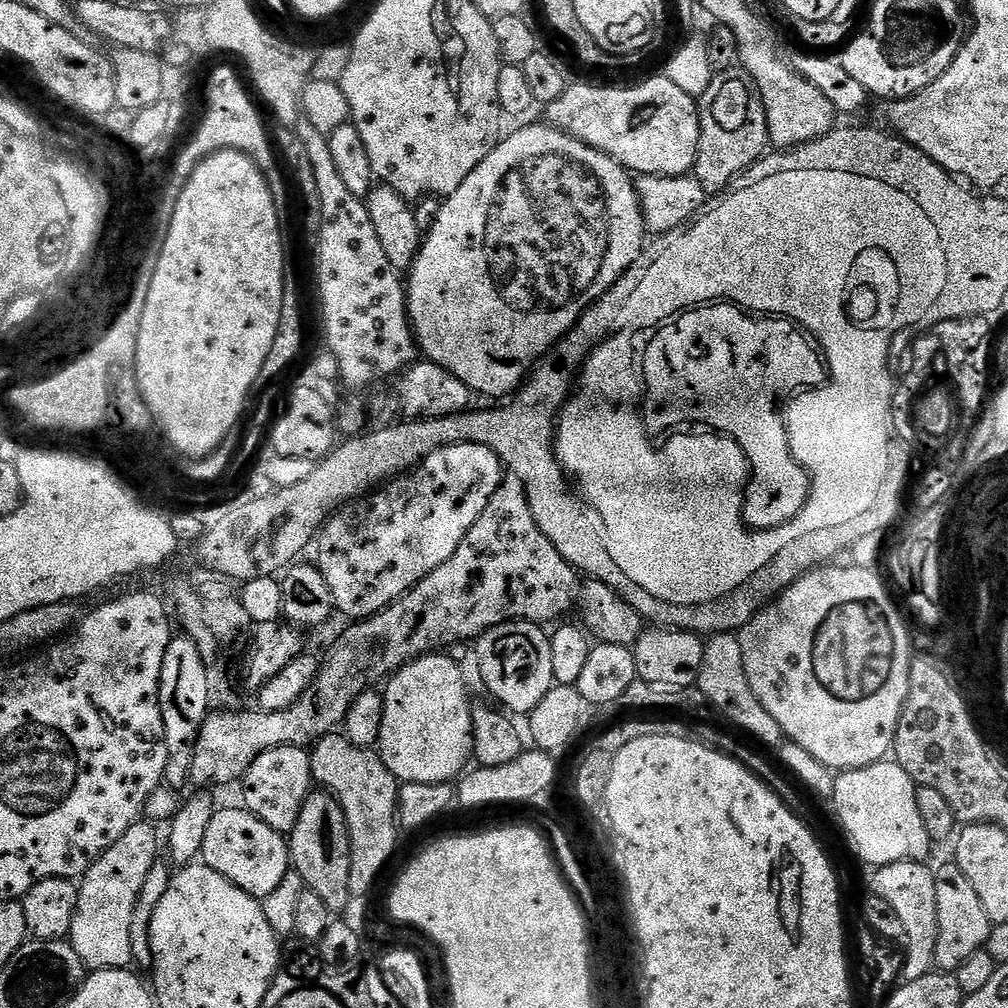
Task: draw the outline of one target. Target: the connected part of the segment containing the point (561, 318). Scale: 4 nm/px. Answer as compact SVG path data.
M547 122L528 124L507 136L508 133L492 149L490 155L468 175L466 182L458 186L456 193L441 203L437 218L423 237L420 253L406 276L408 323L412 325L412 334L416 337L419 351L423 355L425 352L428 355L425 357L431 363L440 364L449 372L453 372L473 393L504 396L500 398L511 397L525 383L530 372L527 360L539 360L549 348L567 336L580 315L595 300L601 300L608 292L613 291L617 287L615 284L620 279L623 281L633 271L632 263L639 258L640 251L644 248L644 236L646 237L644 215L640 209L640 199L633 177L628 169L622 167L614 158Z

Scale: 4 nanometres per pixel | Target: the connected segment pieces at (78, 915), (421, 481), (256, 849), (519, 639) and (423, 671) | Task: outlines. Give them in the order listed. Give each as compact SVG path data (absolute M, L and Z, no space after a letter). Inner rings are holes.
M137 822L114 842L114 846L100 855L88 867L78 884L78 902L70 933L70 943L84 963L85 969L101 972L111 968L128 968L133 963L132 943L130 942L130 918L134 918L134 910L138 902L138 894L142 890L142 882L146 882L146 874L150 874L150 866L158 862L156 856L156 832L148 822Z
M446 445L435 449L429 456L399 478L389 479L383 486L369 491L363 498L341 504L316 531L314 549L316 569L322 574L332 595L337 613L353 616L353 621L367 620L405 596L422 578L426 578L466 538L470 526L478 522L478 514L486 510L486 502L498 490L502 479L500 459L484 445Z
M240 806L224 808L221 812L220 809L213 811L212 821L206 826L206 836L200 846L200 856L210 870L222 874L222 878L226 878L234 886L246 890L246 894L257 898L274 895L279 890L284 875L290 872L287 839L270 826L263 824L253 812L249 812Z
M518 620L499 624L483 632L475 641L476 668L488 692L509 713L531 714L554 687L554 666L550 663L550 636L541 625ZM508 708L509 709L508 709ZM512 711L512 712L511 712Z
M429 654L404 665L387 681L388 689L383 689L384 713L378 755L397 781L406 784L447 784L455 781L469 767L473 745L472 708L468 704L468 692L464 689L464 676L460 673L459 666L444 655L448 654Z

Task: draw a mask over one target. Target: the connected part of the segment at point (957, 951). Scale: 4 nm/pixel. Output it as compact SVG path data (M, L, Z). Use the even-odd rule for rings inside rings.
M948 862L941 868L937 867L935 873L934 895L938 898L938 946L936 947L935 967L941 972L952 974L955 973L958 966L962 966L962 962L966 962L966 958L970 958L970 954L983 949L984 943L990 938L990 930L993 925L990 918L986 918L986 910L982 910L982 902L978 899L974 886L970 886L966 874L962 874L958 865Z

